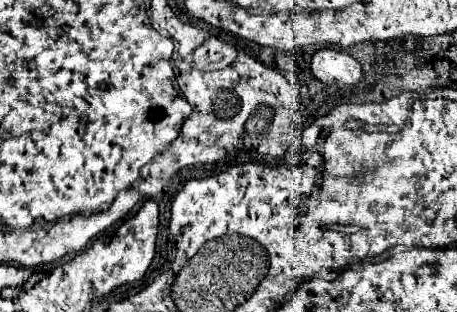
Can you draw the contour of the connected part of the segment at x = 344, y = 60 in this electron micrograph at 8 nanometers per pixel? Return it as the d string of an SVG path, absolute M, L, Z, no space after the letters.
M322 48L312 56L312 74L324 84L352 86L360 80L362 68L350 54L334 48Z

